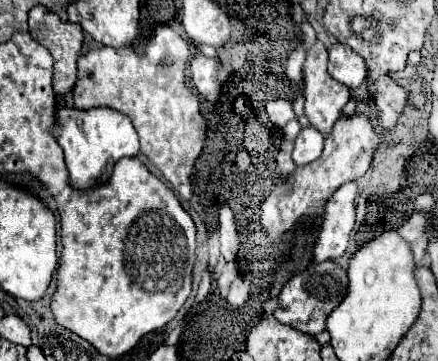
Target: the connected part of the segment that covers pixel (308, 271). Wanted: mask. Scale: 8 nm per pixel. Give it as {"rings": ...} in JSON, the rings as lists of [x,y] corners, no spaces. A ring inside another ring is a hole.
{"rings":[[[332,261],[312,263],[304,271],[292,275],[288,283],[282,287],[278,295],[278,307],[274,311],[274,317],[280,323],[290,325],[302,333],[318,335],[326,329],[326,317],[330,315],[330,311],[344,299],[346,287],[348,287],[348,277],[342,267],[338,267]]]}

